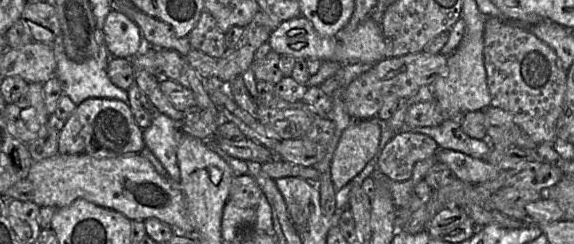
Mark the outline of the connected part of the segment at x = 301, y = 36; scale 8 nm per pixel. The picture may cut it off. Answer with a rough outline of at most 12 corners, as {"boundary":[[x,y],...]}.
{"boundary":[[307,18],[280,23],[268,43],[280,55],[375,64],[386,57],[382,26],[322,36]]}

